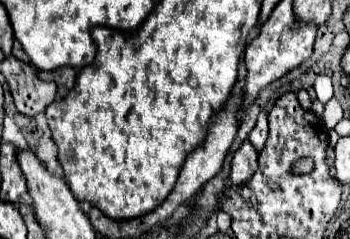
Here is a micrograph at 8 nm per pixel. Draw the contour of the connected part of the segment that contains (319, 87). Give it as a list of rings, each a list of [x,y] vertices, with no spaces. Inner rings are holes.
[[[318,75],[316,81],[314,81],[314,91],[316,91],[316,97],[326,103],[330,97],[332,97],[332,81],[330,77],[326,75]]]

